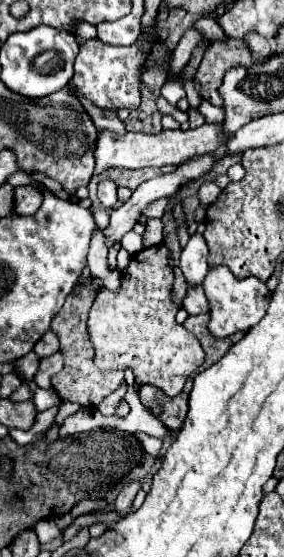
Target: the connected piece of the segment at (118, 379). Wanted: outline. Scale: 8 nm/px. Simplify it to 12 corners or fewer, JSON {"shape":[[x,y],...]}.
{"shape":[[76,283],[50,329],[64,369],[52,377],[62,401],[98,407],[124,379],[96,369],[86,325],[102,287]]}

